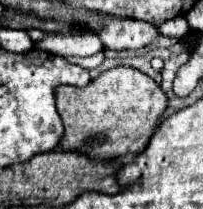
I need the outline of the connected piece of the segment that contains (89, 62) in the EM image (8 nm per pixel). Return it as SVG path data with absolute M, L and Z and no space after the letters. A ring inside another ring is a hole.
M103 51L101 53L97 53L97 55L93 55L93 57L67 57L67 61L69 63L75 63L75 65L81 65L83 69L95 69L95 67L99 67L101 63L103 63Z

